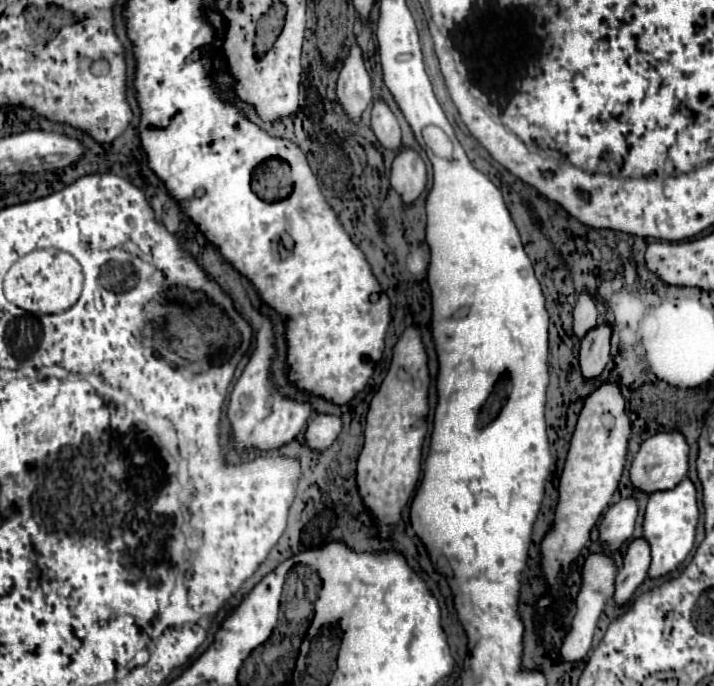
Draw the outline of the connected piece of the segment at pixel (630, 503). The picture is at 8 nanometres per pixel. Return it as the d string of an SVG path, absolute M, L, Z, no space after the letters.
M626 497L610 505L600 523L600 539L604 543L604 549L616 551L624 541L628 541L632 537L636 517L638 501L634 497Z

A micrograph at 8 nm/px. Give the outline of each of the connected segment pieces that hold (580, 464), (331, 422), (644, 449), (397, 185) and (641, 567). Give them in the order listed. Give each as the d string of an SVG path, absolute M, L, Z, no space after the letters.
M606 381L598 385L582 405L578 423L570 441L564 471L560 475L560 499L556 507L556 521L552 531L542 539L542 571L554 591L568 575L572 561L580 555L580 549L590 537L602 511L608 507L612 495L622 479L628 441L632 435L632 421L626 413L626 399L618 381Z
M326 413L316 415L306 429L306 445L310 449L324 451L334 443L340 431L342 431L342 419L338 415L326 415Z
M656 433L654 437L646 439L640 445L640 451L636 453L632 467L630 467L630 481L634 487L654 493L654 491L664 491L664 489L674 489L688 473L688 441L682 433Z
M398 147L392 163L390 185L404 199L404 203L418 199L426 187L426 165L418 151L412 147Z
M636 537L630 541L628 551L624 555L624 567L616 577L616 593L614 593L614 601L618 605L626 603L632 593L640 587L640 583L644 581L648 567L650 567L650 545L644 537Z

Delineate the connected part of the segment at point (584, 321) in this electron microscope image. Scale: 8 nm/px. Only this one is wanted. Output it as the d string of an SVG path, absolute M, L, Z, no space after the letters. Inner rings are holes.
M582 291L578 295L576 307L574 307L574 333L578 337L584 337L586 331L596 327L596 301L590 291Z

